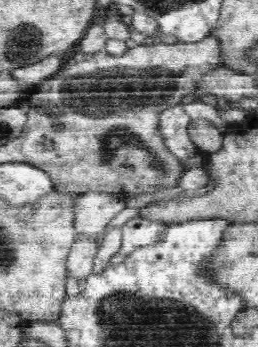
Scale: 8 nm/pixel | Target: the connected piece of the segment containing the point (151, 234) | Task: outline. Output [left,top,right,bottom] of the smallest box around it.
[110,216,167,267]

